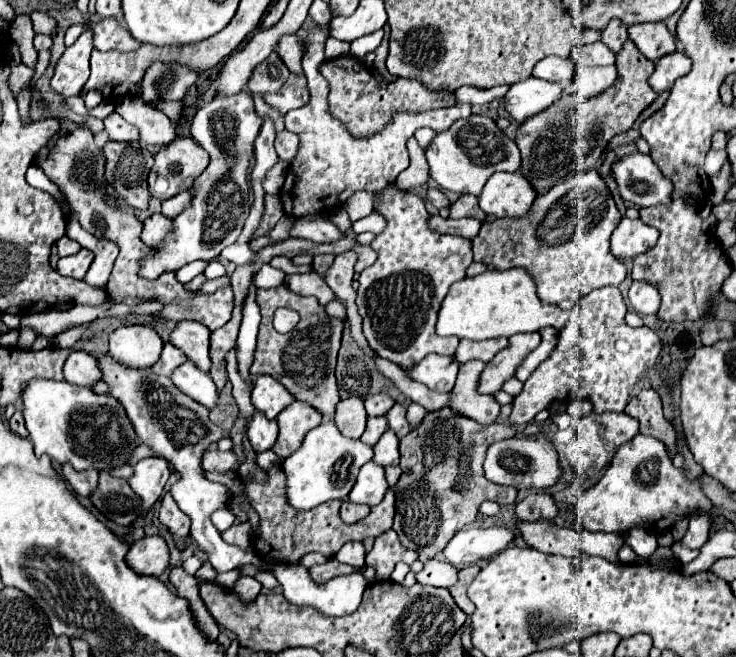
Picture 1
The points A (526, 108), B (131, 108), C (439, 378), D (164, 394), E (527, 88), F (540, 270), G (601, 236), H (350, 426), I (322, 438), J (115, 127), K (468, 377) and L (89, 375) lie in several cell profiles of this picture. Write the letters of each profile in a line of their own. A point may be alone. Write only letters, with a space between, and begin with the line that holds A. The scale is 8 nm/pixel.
A E
B
C
D
F G
H
I
J
K
L

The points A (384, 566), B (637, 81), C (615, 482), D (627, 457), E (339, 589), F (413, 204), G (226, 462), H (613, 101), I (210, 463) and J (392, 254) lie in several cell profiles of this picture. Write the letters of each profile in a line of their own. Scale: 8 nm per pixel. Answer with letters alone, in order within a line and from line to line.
A
B H
C D
E
F J
G I

